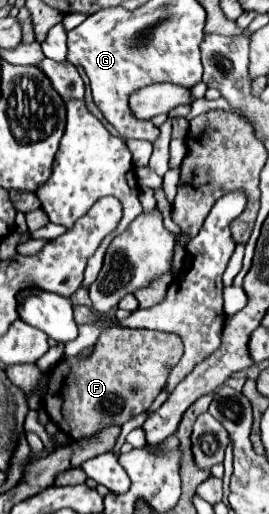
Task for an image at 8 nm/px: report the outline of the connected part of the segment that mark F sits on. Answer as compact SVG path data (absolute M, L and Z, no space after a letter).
M110 326L106 328L98 342L96 350L90 358L80 360L78 356L68 358L60 362L50 374L48 374L48 386L42 390L42 400L46 406L46 412L50 420L60 426L64 434L70 438L86 438L92 436L108 426L122 426L132 416L144 412L150 408L158 392L164 388L170 370L178 364L182 356L182 342L176 334L164 334L158 330L132 330L122 326Z

